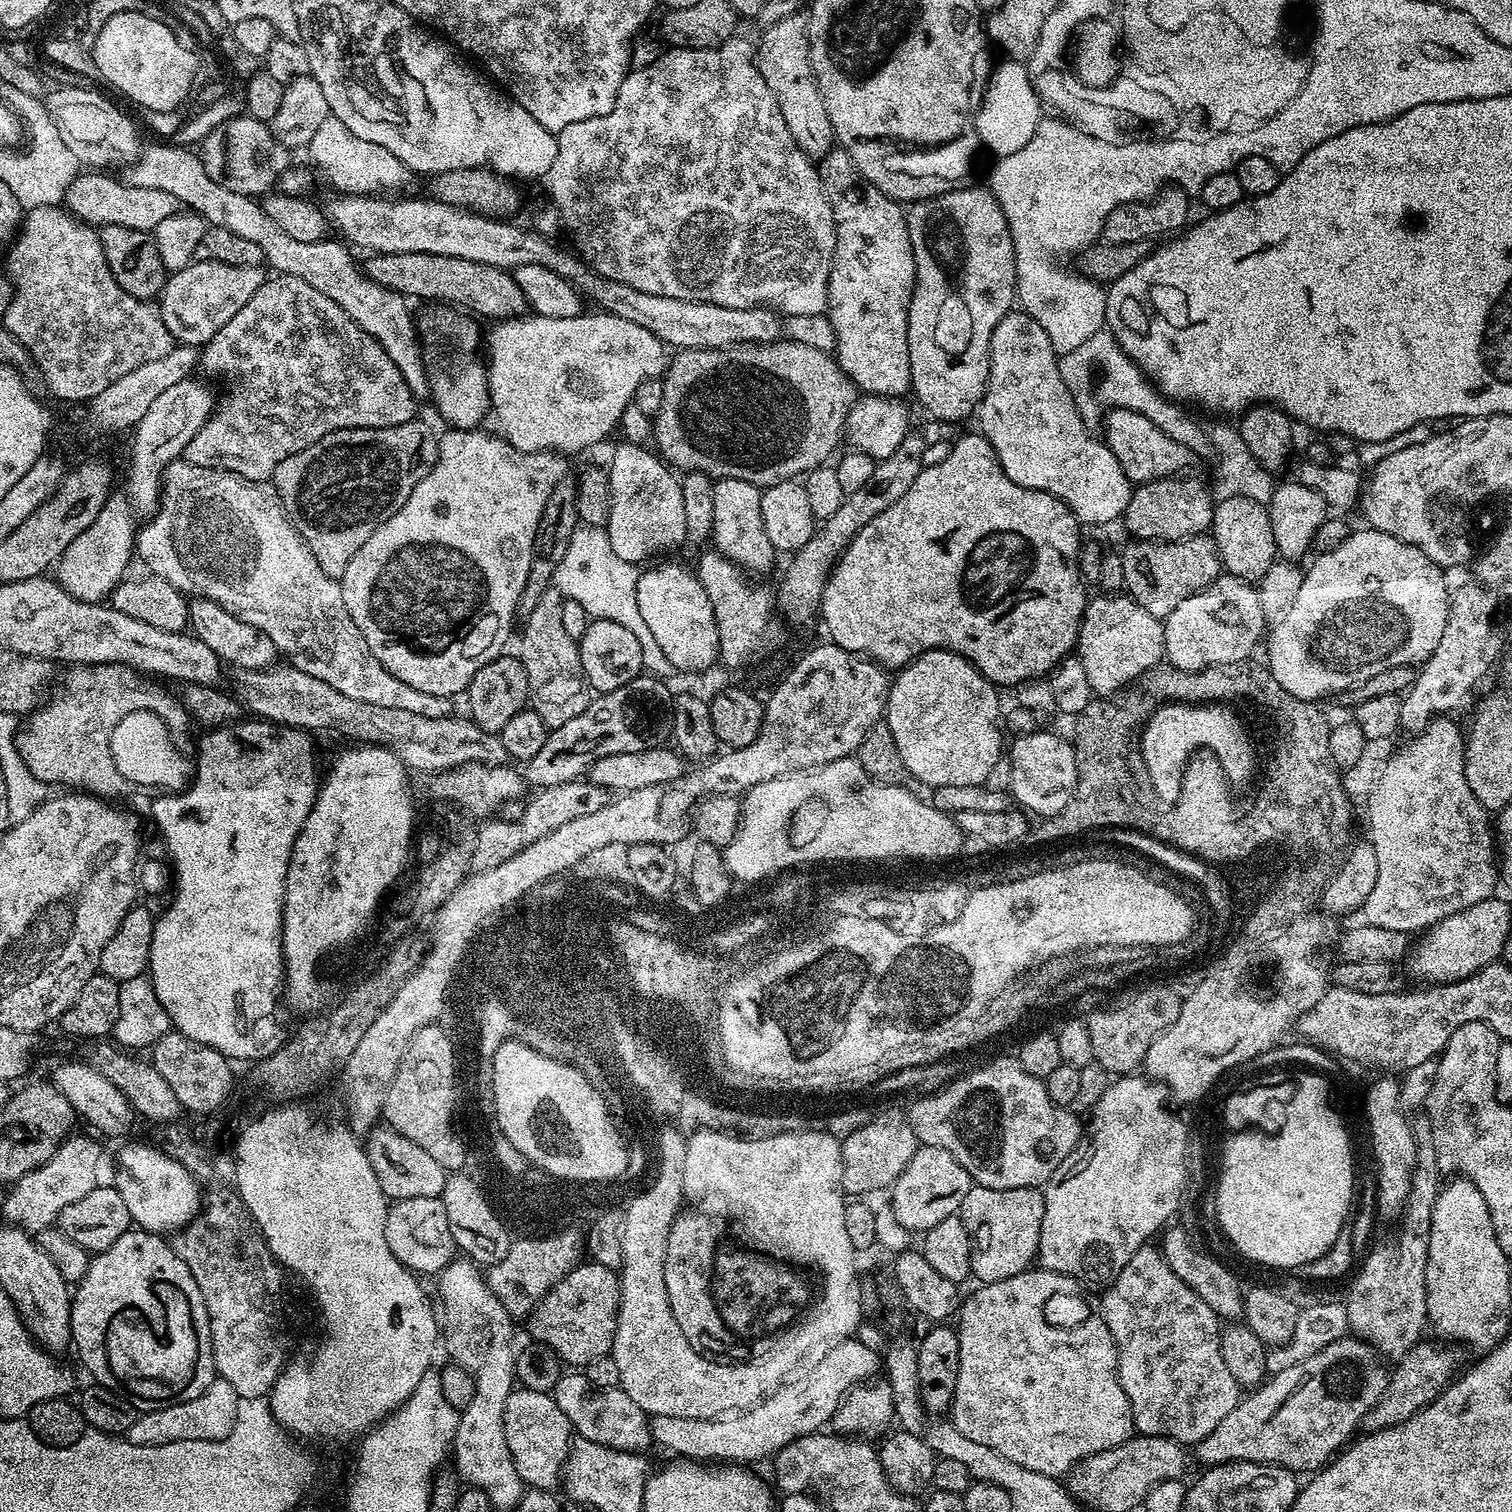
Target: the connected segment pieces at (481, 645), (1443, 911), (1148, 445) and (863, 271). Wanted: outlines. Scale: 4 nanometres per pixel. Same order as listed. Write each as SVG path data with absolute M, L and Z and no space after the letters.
M454 428L445 431L445 436L439 437L436 461L430 474L426 474L426 478L422 478L422 482L414 486L402 510L398 510L394 518L382 522L382 526L378 526L378 530L374 530L374 534L366 538L362 550L358 550L354 558L350 558L350 566L346 566L344 575L339 577L342 602L346 602L346 610L350 610L354 626L362 630L362 638L366 638L366 646L370 646L374 658L378 658L378 662L382 662L382 666L390 674L394 674L394 678L406 682L406 686L414 686L414 690L422 690L422 694L456 698L459 692L461 695L467 689L474 674L478 674L478 670L482 670L486 662L498 658L505 651L504 643L512 632L512 619L517 619L520 595L530 574L532 547L542 510L546 507L546 498L550 498L550 490L554 490L558 478L566 474L563 455L554 452L523 452L509 444L503 435L491 436L484 431Z
M1433 718L1424 728L1415 733L1416 736L1409 744L1404 744L1388 761L1384 764L1384 769L1380 772L1380 777L1376 780L1376 785L1372 788L1372 793L1368 796L1368 824L1372 827L1372 837L1370 843L1374 854L1378 858L1378 879L1374 881L1374 890L1370 890L1367 902L1364 903L1362 914L1365 921L1382 929L1398 930L1399 932L1413 933L1414 930L1424 930L1438 923L1442 918L1450 917L1451 914L1460 913L1469 906L1477 905L1478 902L1493 899L1495 888L1498 888L1498 868L1492 859L1497 859L1498 852L1494 847L1494 824L1488 816L1489 809L1474 798L1474 790L1470 790L1470 782L1466 782L1464 773L1464 746L1466 743L1465 733L1460 732L1460 728L1452 718Z
M1114 408L1107 413L1108 436L1106 443L1108 449L1118 458L1118 466L1122 466L1122 474L1132 481L1133 485L1148 484L1151 480L1172 478L1187 460L1193 459L1192 452L1186 446L1174 442L1174 438L1166 438L1162 430L1150 422L1150 418L1142 418L1142 414L1134 414L1132 410Z
M833 150L827 152L824 157L819 161L818 171L820 173L820 179L824 181L824 193L828 196L828 201L830 202L830 206L832 207L832 213L834 214L834 218L836 219L836 249L834 250L834 258L832 259L832 269L830 270L830 274L828 275L828 307L826 309L826 315L828 321L831 322L834 330L834 334L836 335L836 346L834 349L834 359L837 364L840 365L840 368L847 376L849 376L852 380L852 383L856 385L857 389L861 393L871 394L874 396L891 396L893 398L903 397L903 392L906 393L911 389L912 386L912 371L910 370L910 350L908 349L908 311L910 310L910 302L912 301L912 291L914 290L914 286L916 285L916 267L914 266L914 250L910 246L910 234L908 233L908 221L906 219L906 212L903 207L897 201L891 200L889 196L886 194L882 194L882 190L878 190L878 186L874 186L867 180L865 176L858 170L858 166L854 166L854 162L850 158L850 154L843 150Z

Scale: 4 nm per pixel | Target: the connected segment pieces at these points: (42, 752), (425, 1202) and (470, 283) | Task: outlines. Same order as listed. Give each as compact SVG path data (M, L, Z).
M125 664L72 666L65 672L68 673L64 676L64 689L49 704L41 703L24 720L29 719L25 724L23 721L22 727L17 731L16 749L22 762L26 762L34 778L38 778L49 786L69 784L67 786L69 789L101 798L116 798L112 796L128 796L131 792L135 793L138 788L136 784L127 781L122 774L118 774L118 769L114 766L110 750L111 732L128 712L148 709L159 713L168 704L167 694L160 692L158 685L147 684L146 681L139 680L140 676Z
M435 1196L391 1201L386 1214L386 1246L390 1246L390 1254L394 1254L394 1258L398 1258L398 1262L402 1262L411 1272L443 1272L458 1252L450 1234L450 1222L446 1219L443 1199Z
M382 252L369 257L366 263L368 276L405 298L421 296L424 300L432 300L428 302L456 305L467 310L473 317L485 316L491 322L515 320L529 311L528 302L518 288L515 275L503 268L470 262L466 258L421 252Z

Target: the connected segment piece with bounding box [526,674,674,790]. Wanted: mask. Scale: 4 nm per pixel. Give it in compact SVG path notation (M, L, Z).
M641 674L626 682L626 686L618 686L618 690L597 695L590 702L590 706L586 706L582 714L578 714L578 718L570 718L566 726L558 726L549 731L546 742L542 742L542 750L538 750L538 754L534 754L534 758L526 762L527 783L531 787L533 784L533 789L536 790L557 786L558 783L583 777L586 766L606 754L634 754L638 750L650 750L667 745L673 739L674 692L664 684L667 683L659 676Z

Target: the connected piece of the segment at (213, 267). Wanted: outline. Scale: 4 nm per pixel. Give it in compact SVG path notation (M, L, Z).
M193 259L182 270L171 273L164 281L164 291L159 293L158 307L173 341L193 346L207 344L250 298L261 288L266 272L259 264L234 266L218 260Z

